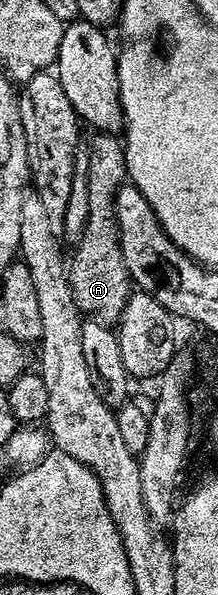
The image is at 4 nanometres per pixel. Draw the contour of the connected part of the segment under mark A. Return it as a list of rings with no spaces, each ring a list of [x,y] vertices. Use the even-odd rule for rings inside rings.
[[[97,133],[88,140],[87,157],[87,225],[80,239],[76,240],[73,259],[68,260],[67,270],[73,300],[82,316],[92,317],[98,323],[113,325],[118,322],[131,294],[129,270],[123,261],[121,242],[117,233],[117,218],[113,197],[126,182],[125,148],[122,140],[113,133]]]

